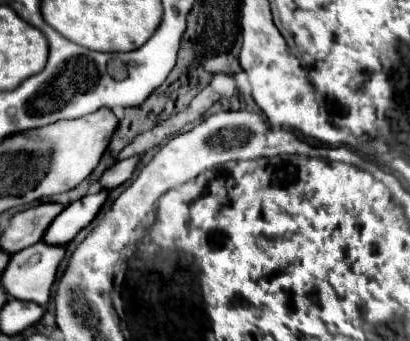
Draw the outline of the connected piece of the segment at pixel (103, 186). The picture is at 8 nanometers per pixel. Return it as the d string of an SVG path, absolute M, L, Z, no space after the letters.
M133 156L129 160L119 160L109 170L105 170L103 176L99 178L99 190L113 190L119 184L123 184L125 180L129 180L129 176L133 174L139 158L141 156Z

